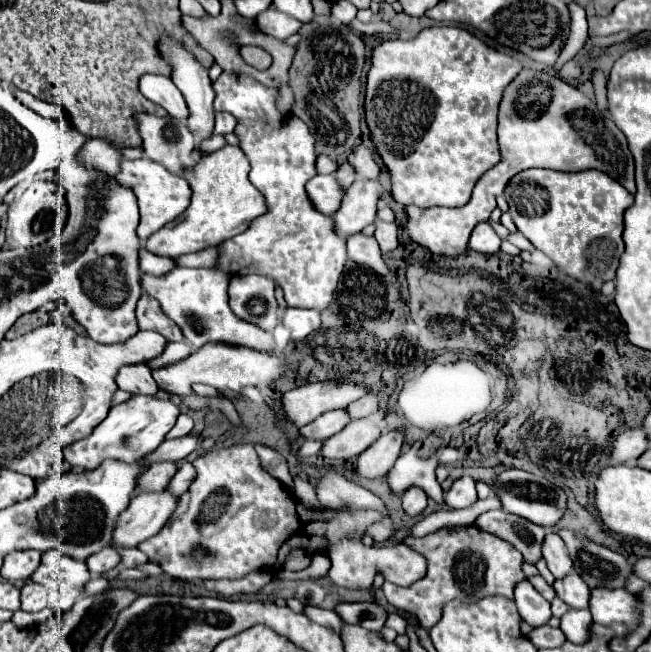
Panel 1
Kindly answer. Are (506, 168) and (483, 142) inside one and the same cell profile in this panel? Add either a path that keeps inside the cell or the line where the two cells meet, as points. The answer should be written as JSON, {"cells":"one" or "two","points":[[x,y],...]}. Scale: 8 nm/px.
{"cells":"two","points":[[434,207],[465,206],[470,201],[474,186],[480,179],[480,176],[500,162],[501,152],[497,137],[499,105],[506,86],[521,72]]}

